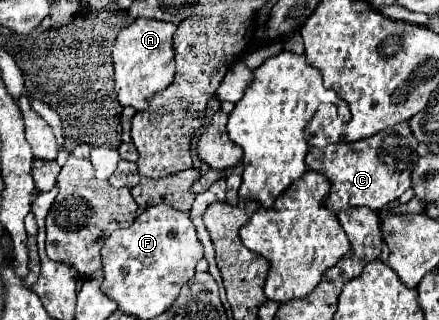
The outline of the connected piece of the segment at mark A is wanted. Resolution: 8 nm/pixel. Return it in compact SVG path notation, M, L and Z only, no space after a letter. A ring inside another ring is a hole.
M138 18L134 24L118 32L112 48L112 68L114 68L114 92L122 106L132 106L136 110L146 110L148 98L164 90L174 78L174 50L172 36L176 26L162 20Z

